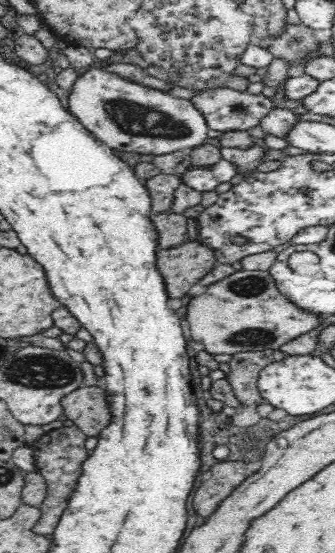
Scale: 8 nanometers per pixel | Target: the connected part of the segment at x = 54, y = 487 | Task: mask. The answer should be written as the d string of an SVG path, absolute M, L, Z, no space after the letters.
M75 425L70 428L60 426L57 430L47 432L38 442L34 442L33 454L35 457L36 472L39 473L46 482L47 491L44 500L38 504L40 509L40 520L36 522L36 528L32 528L32 532L36 534L50 534L54 532L68 496L76 489L79 477L82 473L82 464L90 455L90 450L86 450L85 441L87 437Z

